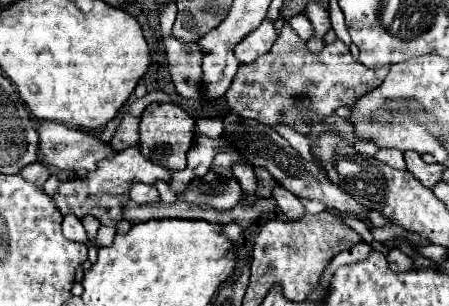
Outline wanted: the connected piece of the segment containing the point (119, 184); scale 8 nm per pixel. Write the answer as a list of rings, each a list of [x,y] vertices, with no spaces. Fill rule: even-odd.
[[[139,145],[135,147],[129,147],[121,153],[117,153],[115,157],[107,159],[107,161],[101,161],[99,163],[99,169],[87,173],[83,179],[79,181],[63,181],[59,185],[59,191],[55,193],[55,205],[57,209],[61,209],[61,213],[73,213],[77,217],[83,217],[83,215],[95,215],[101,225],[113,225],[123,217],[121,209],[127,201],[127,195],[129,195],[129,187],[133,183],[147,183],[147,185],[155,185],[157,181],[165,181],[167,185],[171,185],[171,169],[163,167],[163,165],[157,165],[153,161],[147,161],[141,151],[139,151]]]

